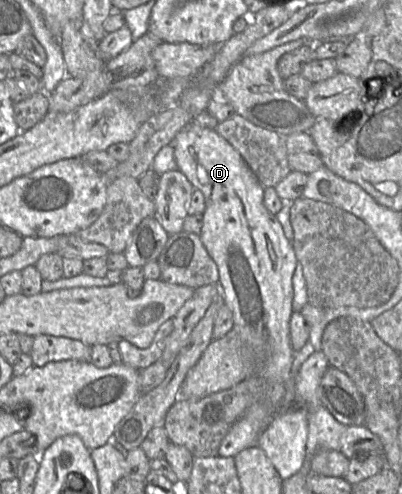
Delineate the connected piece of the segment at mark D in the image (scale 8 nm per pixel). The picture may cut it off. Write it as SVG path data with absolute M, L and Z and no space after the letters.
M188 125L177 134L172 147L178 170L204 195L206 208L202 214L203 225L199 236L218 267L218 285L224 304L232 311L233 330L251 345L266 344L267 355L256 375L270 382L285 385L290 378L294 356L290 341L290 319L294 313L292 279L298 260L292 244L284 235L276 216L264 206L264 187L241 155L215 130Z

